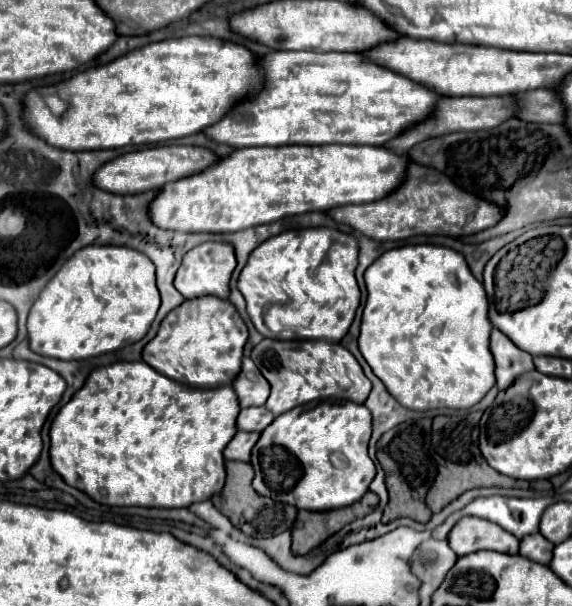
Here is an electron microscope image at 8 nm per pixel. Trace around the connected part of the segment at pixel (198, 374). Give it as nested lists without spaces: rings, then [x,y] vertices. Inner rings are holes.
[[[199,297],[175,307],[161,321],[157,335],[143,349],[143,361],[161,375],[195,389],[229,385],[241,371],[247,337],[247,327],[229,301]]]

